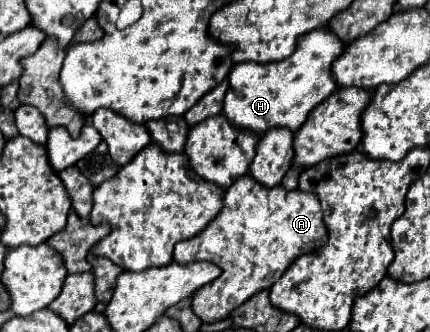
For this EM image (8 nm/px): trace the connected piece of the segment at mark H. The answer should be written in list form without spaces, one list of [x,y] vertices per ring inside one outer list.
[[[320,27],[300,37],[296,51],[276,63],[238,63],[230,71],[230,89],[224,99],[224,115],[230,123],[246,127],[254,133],[266,133],[274,127],[300,129],[308,113],[338,89],[332,77],[332,63],[344,53],[342,39],[332,35],[328,27]]]

